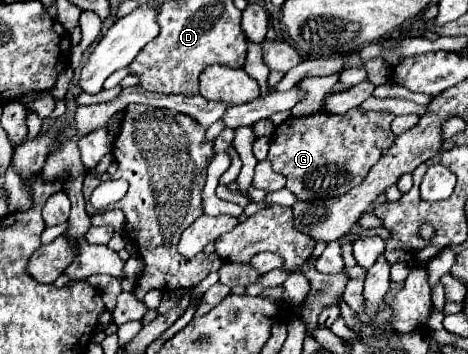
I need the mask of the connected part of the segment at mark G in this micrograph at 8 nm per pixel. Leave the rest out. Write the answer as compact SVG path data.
M354 108L342 116L330 112L316 112L310 116L290 116L270 138L268 160L272 168L286 176L286 188L298 200L338 198L358 186L368 170L380 160L380 154L396 136L390 124L396 116L390 112L364 112Z

